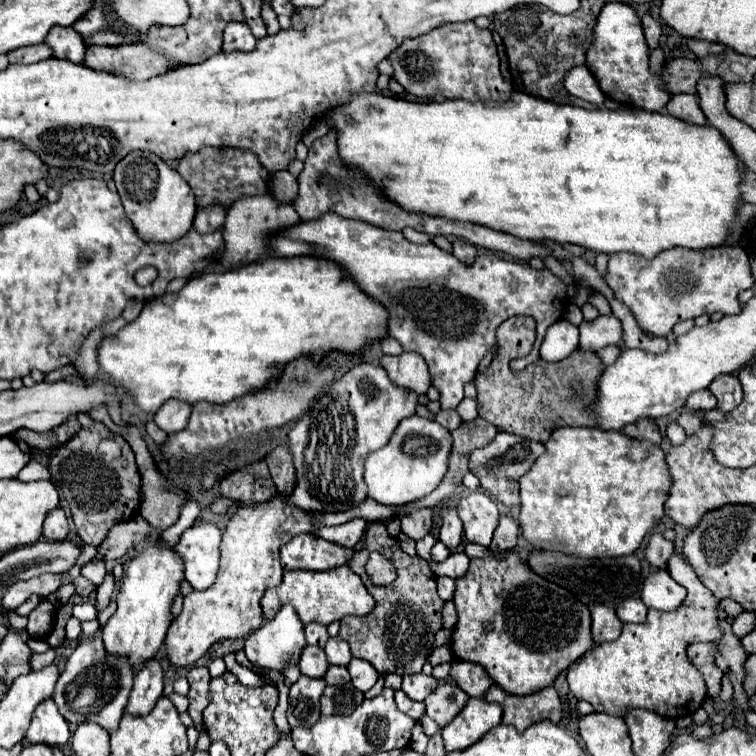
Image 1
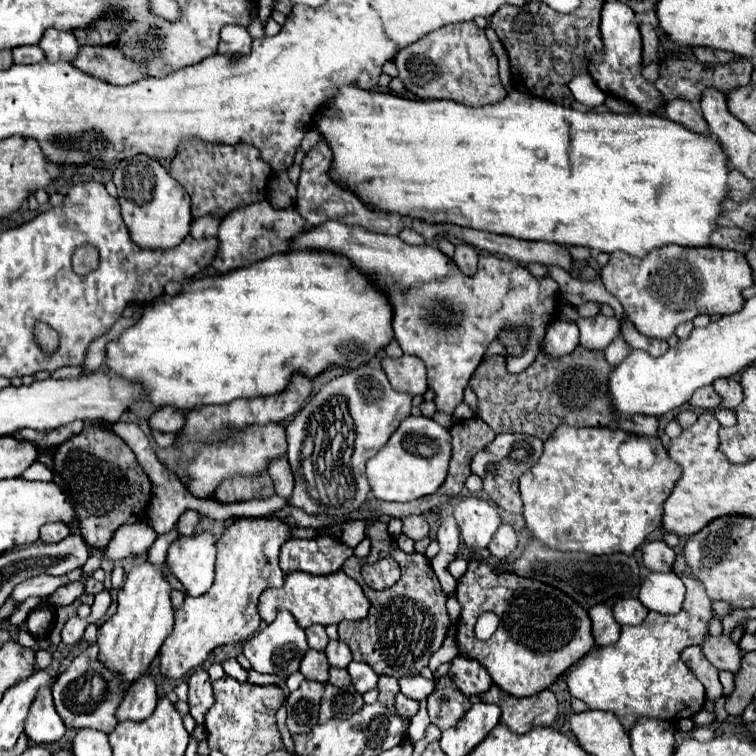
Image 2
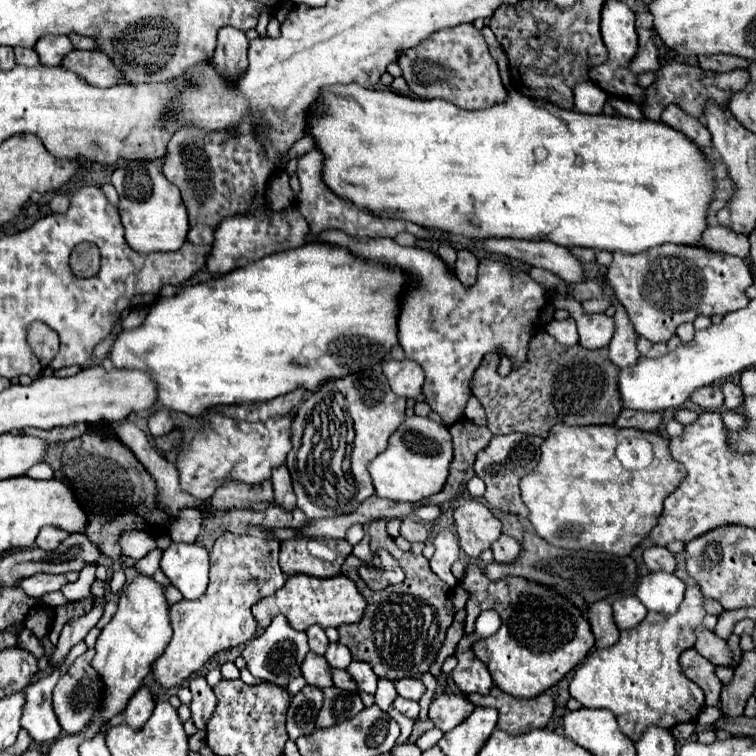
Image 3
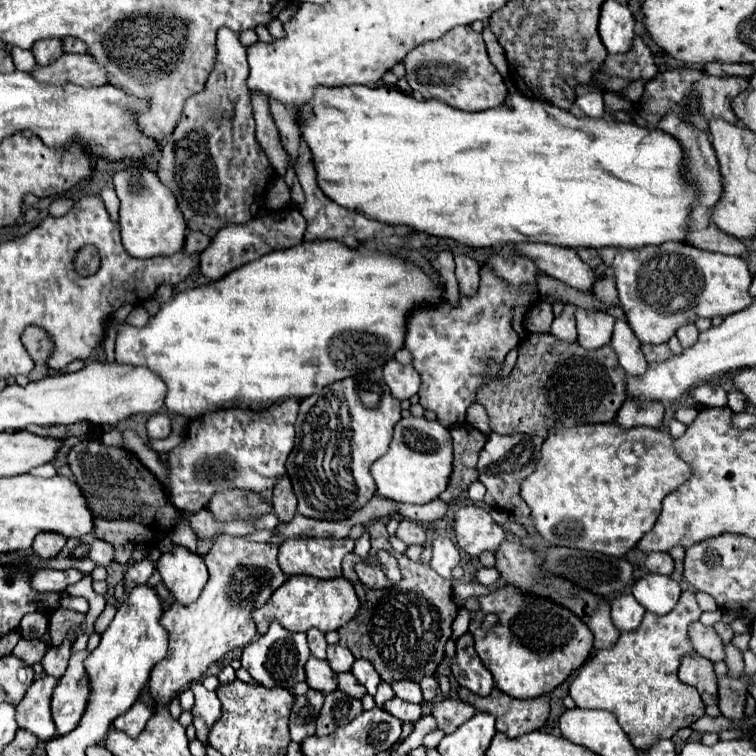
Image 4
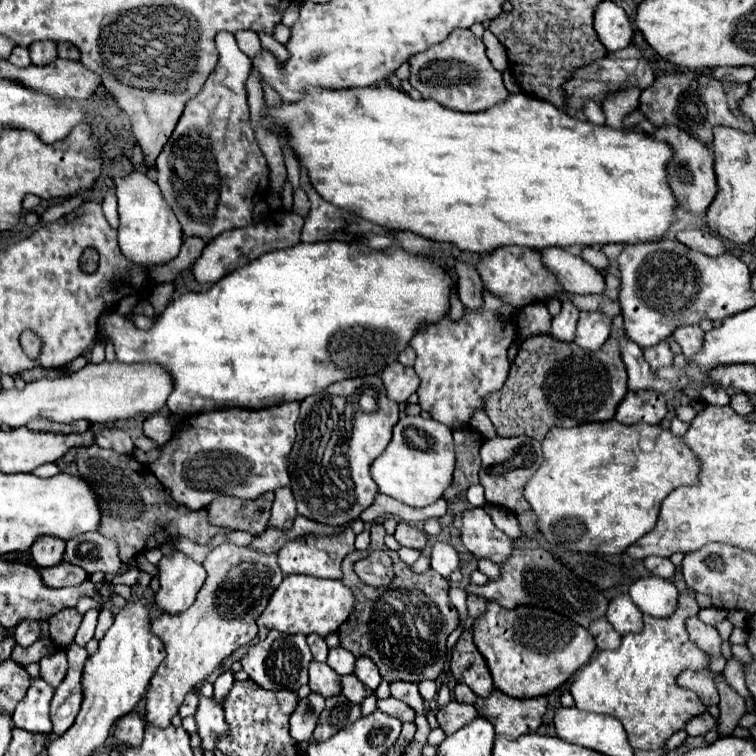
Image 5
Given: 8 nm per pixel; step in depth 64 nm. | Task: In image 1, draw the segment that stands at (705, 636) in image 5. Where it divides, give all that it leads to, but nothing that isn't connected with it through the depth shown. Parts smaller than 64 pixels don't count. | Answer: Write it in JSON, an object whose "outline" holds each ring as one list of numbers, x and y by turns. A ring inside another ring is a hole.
{"outline":[[725,622,726,629,722,638,716,640,716,652,714,652,714,662,716,666,726,672,734,684,734,702,742,708,748,710,748,698,744,694,742,682,744,682,744,660,746,660,746,652,740,644,731,628,731,624]]}

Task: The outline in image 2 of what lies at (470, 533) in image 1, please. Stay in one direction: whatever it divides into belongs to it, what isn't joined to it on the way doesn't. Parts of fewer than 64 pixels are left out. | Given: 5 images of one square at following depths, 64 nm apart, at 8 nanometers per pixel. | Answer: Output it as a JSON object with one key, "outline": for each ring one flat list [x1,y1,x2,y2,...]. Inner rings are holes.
{"outline":[[464,498,454,506,454,518,466,548,482,550,490,544,500,526,500,516,492,502,482,498]]}

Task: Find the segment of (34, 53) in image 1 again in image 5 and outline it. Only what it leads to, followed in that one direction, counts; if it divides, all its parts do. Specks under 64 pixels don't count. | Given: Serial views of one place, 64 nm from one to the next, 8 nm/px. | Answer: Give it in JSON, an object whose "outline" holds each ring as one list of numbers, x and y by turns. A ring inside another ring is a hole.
{"outline":[[16,46,16,48,12,50,8,62,14,64,14,66,18,66,18,68,26,68,26,66,32,64,32,62,30,62,30,54,28,54,28,50,26,50,26,48,20,48,20,46]]}

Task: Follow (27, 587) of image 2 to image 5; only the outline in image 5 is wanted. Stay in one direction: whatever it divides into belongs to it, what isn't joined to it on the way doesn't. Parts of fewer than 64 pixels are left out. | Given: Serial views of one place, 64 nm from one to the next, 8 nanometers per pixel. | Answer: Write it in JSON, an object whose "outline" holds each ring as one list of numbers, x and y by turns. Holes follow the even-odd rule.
{"outline":[[60,562,50,568,42,568,42,580,50,588,64,588,64,586,76,586,82,584,88,578,88,572,84,568,74,566,70,562]]}

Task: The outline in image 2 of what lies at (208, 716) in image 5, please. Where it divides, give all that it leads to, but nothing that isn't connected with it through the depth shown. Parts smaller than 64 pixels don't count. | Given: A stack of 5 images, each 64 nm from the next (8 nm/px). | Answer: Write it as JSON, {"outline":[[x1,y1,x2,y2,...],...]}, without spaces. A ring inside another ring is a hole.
{"outline":[[196,670,190,680,188,680,190,692,188,692,188,704,190,704,190,716,196,720,198,726,204,724,206,712,214,704,214,694,212,694,212,684,208,678,206,670]]}

